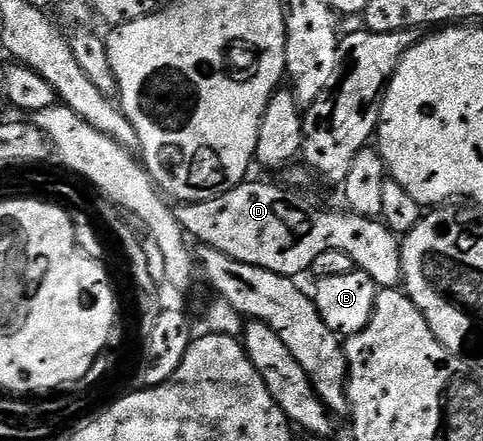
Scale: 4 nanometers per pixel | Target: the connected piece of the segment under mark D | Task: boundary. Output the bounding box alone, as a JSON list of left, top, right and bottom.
[175,180,403,290]

